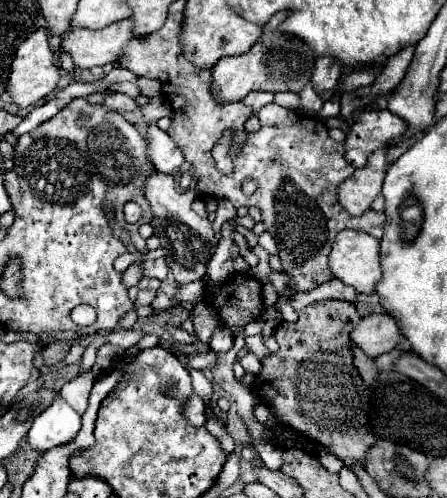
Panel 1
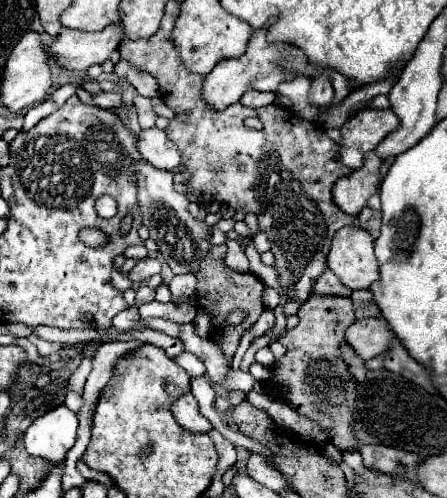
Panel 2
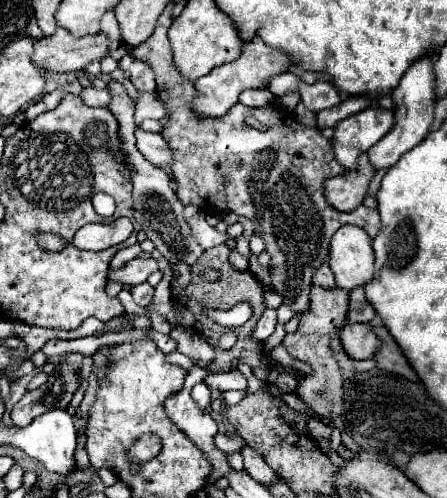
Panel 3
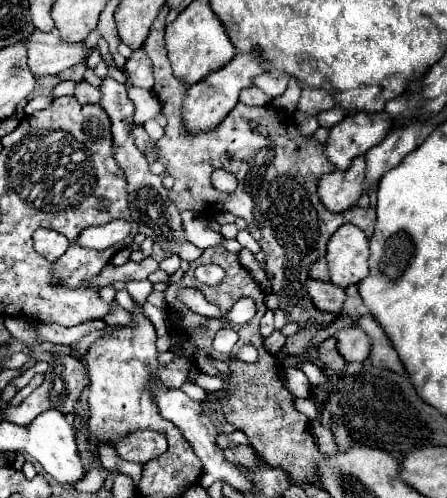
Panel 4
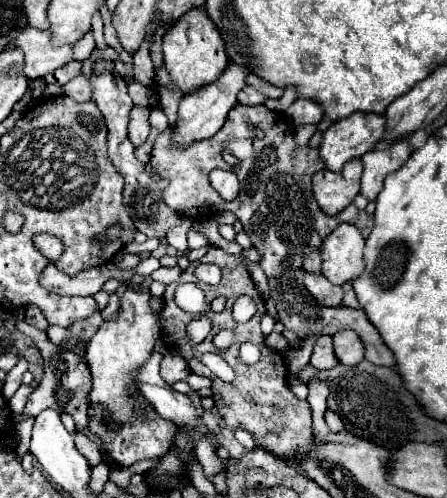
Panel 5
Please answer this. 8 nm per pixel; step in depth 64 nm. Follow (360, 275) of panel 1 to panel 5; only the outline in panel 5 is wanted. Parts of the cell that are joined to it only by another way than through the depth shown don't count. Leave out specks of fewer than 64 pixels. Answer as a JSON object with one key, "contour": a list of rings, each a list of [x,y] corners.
{"contour":[[[340,224],[330,232],[322,248],[322,264],[324,276],[336,286],[358,278],[360,272],[366,270],[364,238],[360,230],[352,224]]]}

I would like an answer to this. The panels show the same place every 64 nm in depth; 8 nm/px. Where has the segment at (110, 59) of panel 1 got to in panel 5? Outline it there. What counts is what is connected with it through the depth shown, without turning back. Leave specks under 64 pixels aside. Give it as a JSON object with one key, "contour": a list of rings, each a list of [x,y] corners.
{"contour":[[[26,28],[16,42],[10,46],[18,46],[24,52],[24,74],[28,78],[42,78],[56,68],[72,62],[72,44],[54,46],[50,30]]]}

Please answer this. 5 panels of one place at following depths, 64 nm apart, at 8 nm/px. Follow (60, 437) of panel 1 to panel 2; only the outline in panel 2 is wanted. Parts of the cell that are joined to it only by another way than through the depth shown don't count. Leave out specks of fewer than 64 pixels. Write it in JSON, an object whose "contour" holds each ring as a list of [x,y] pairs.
{"contour":[[[62,404],[36,418],[22,440],[28,454],[46,458],[48,462],[60,462],[74,446],[76,430],[78,416]]]}

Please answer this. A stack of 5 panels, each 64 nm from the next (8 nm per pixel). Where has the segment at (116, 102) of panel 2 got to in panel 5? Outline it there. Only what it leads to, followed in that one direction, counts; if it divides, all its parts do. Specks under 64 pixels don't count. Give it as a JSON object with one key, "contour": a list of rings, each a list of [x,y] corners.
{"contour":[[[80,74],[80,76],[76,76],[74,80],[70,80],[66,86],[64,86],[64,92],[68,94],[68,96],[72,96],[74,100],[78,100],[78,102],[88,102],[88,100],[92,100],[92,86],[90,86],[90,82]]]}

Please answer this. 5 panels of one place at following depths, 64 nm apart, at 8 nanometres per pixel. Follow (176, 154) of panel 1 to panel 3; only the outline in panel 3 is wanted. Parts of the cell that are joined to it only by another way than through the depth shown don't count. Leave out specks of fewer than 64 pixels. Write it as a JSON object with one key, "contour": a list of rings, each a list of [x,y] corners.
{"contour":[[[136,130],[136,146],[140,154],[152,162],[154,166],[170,166],[172,164],[172,150],[168,142],[162,138],[162,134],[156,132],[146,132],[146,130]]]}

